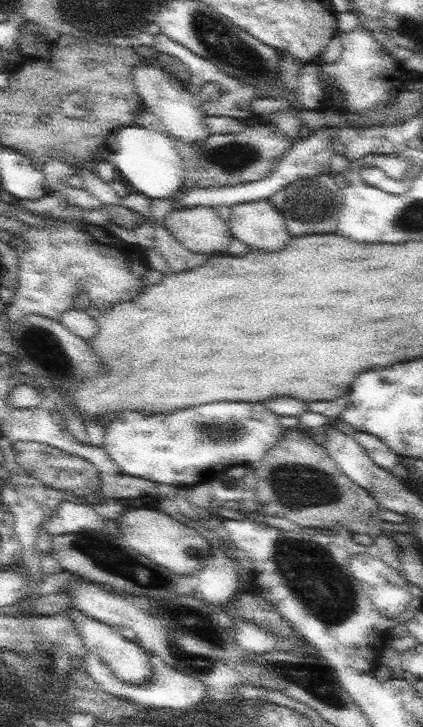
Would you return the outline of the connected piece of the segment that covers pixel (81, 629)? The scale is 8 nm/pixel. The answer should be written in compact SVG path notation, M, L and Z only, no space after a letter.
M73 607L67 610L68 616L74 620L74 626L78 629L78 636L82 638L87 651L98 655L111 668L112 673L122 683L130 683L134 686L144 685L150 675L152 675L152 665L150 664L150 655L136 640L128 640L122 636L118 627L104 624L88 617L84 612Z

